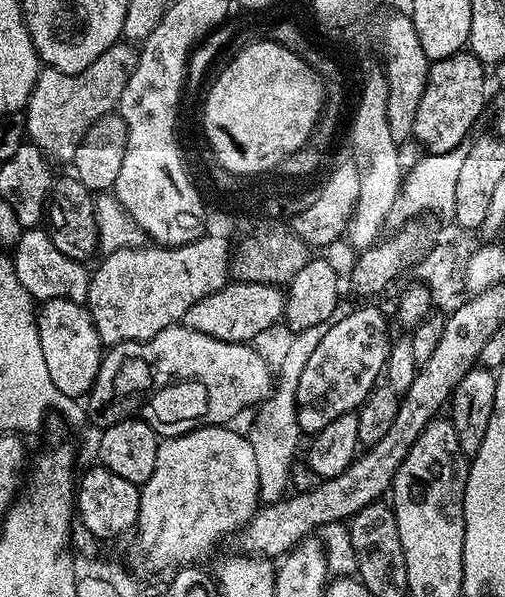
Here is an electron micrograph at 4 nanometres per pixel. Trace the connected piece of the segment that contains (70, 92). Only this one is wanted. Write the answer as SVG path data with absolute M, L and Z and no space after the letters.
M129 42L113 43L92 65L84 70L69 75L63 71L42 69L24 108L26 134L29 142L38 146L51 160L69 164L74 158L76 149L88 133L88 129L100 117L111 114L117 108L120 97L124 93L124 85L128 85L128 77L132 77L132 69L138 64L138 51Z

